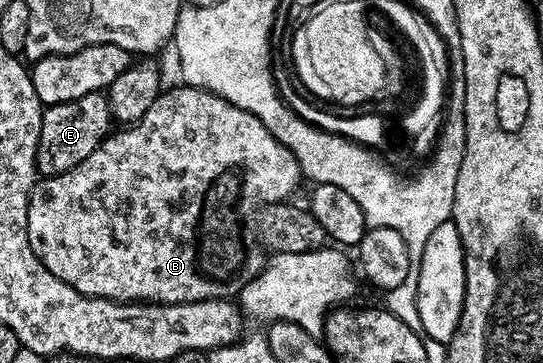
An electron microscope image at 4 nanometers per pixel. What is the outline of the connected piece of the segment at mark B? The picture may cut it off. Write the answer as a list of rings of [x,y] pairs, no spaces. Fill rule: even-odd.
[[[178,86],[179,88],[171,88],[160,91],[159,96],[153,102],[153,106],[149,106],[149,110],[145,110],[143,117],[136,124],[124,127],[123,132],[118,130],[112,131],[103,143],[97,146],[97,150],[93,150],[93,154],[89,154],[89,158],[85,158],[85,162],[81,162],[73,170],[65,170],[65,174],[57,174],[56,176],[44,176],[36,179],[31,197],[29,198],[29,210],[27,211],[27,233],[29,234],[29,246],[33,246],[33,254],[37,254],[37,258],[48,268],[57,278],[61,278],[61,282],[65,282],[69,286],[73,286],[73,290],[77,290],[86,296],[96,296],[97,298],[105,298],[106,300],[122,300],[124,302],[146,302],[148,304],[184,304],[185,302],[201,302],[202,300],[226,300],[235,298],[246,288],[247,283],[253,278],[257,278],[263,273],[265,267],[265,252],[259,243],[259,233],[257,231],[257,217],[266,204],[281,204],[288,199],[287,196],[301,181],[301,173],[299,164],[293,158],[293,154],[285,146],[281,146],[281,142],[277,142],[277,138],[273,138],[273,134],[269,134],[269,130],[265,130],[265,126],[253,114],[249,114],[245,110],[241,110],[237,106],[233,106],[225,98],[221,98],[212,92],[206,92],[204,88],[192,88],[190,86]]]

